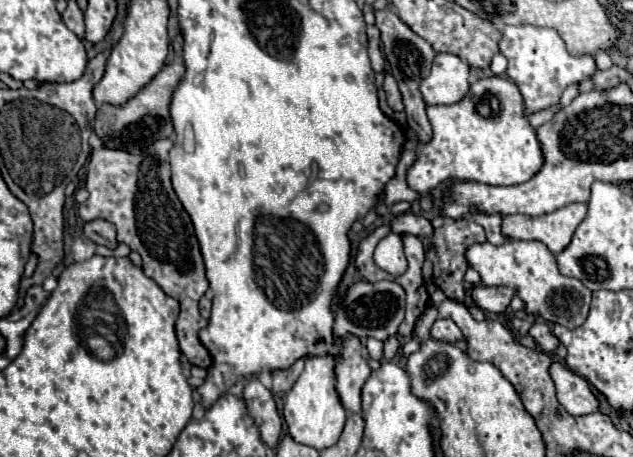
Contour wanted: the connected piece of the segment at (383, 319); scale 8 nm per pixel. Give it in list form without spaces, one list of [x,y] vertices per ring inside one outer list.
[[[389,280],[355,282],[349,286],[345,296],[339,300],[333,314],[335,314],[333,336],[341,338],[341,340],[347,340],[347,336],[357,336],[361,340],[365,340],[365,338],[387,340],[389,336],[397,334],[397,328],[403,322],[405,290],[397,282],[389,282]]]

